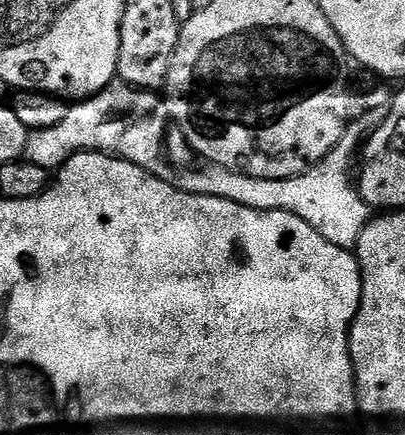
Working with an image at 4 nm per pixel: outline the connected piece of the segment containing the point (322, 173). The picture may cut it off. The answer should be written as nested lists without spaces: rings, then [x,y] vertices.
[[[347,133],[320,163],[316,163],[304,175],[292,179],[258,179],[236,171],[207,169],[211,171],[195,171],[192,175],[185,176],[181,180],[181,186],[184,191],[192,191],[195,195],[221,197],[249,209],[288,211],[320,231],[333,245],[351,249],[358,244],[361,233],[369,222],[369,208],[363,200],[363,194],[359,192],[357,179],[353,174],[356,163],[355,139],[351,133]]]

